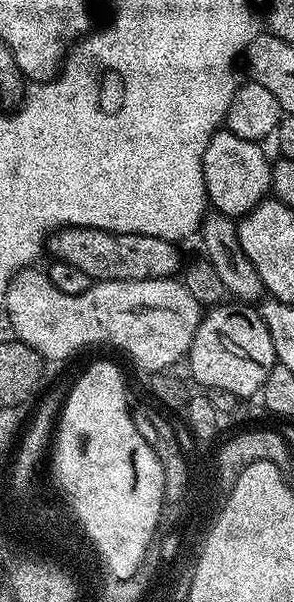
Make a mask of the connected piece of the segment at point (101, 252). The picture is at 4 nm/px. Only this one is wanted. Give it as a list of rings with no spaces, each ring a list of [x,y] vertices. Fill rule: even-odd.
[[[65,226],[54,231],[49,239],[49,254],[51,250],[52,259],[74,264],[95,282],[175,278],[181,270],[179,249],[176,243],[166,242],[157,236],[118,234],[88,226]]]

